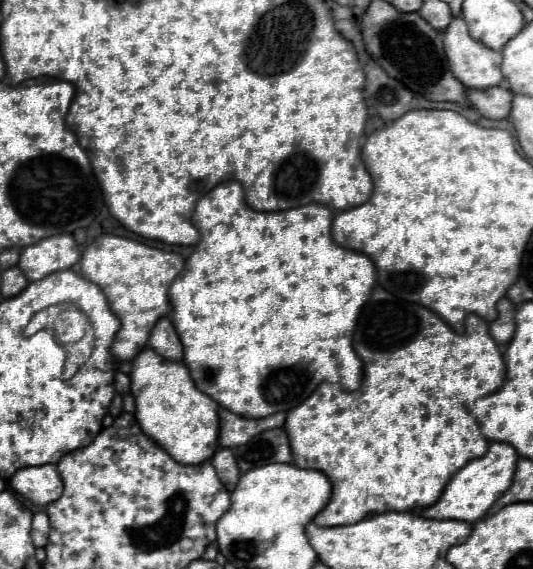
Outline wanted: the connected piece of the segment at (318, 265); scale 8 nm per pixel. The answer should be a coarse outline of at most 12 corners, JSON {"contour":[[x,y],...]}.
{"contour":[[197,201],[169,289],[197,389],[249,419],[357,389],[375,263],[333,211]]}

